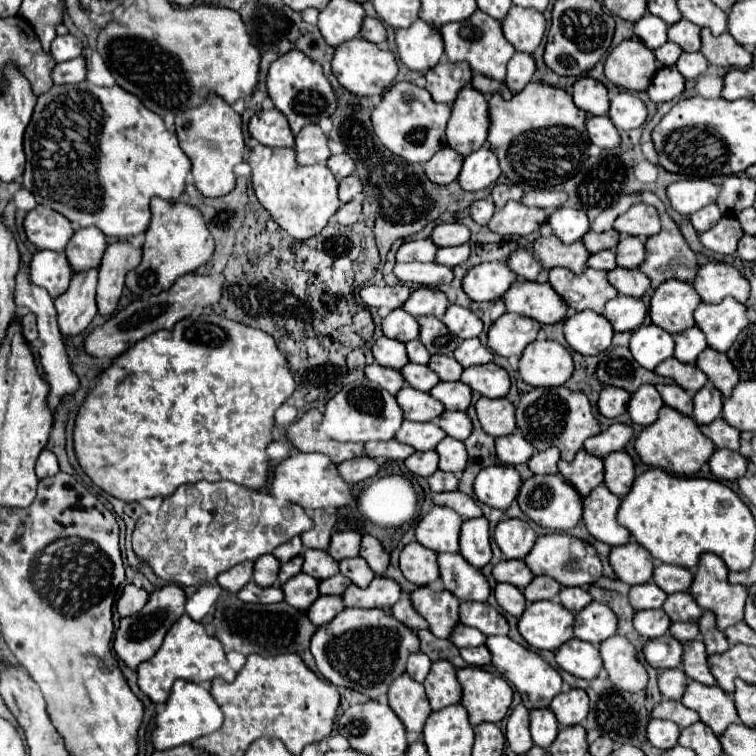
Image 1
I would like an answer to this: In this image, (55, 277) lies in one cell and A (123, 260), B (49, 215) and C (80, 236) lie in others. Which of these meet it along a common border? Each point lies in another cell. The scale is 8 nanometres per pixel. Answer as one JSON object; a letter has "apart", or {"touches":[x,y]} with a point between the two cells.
{"A":"apart","B":{"touches":[50,250]},"C":{"touches":[68,261]}}

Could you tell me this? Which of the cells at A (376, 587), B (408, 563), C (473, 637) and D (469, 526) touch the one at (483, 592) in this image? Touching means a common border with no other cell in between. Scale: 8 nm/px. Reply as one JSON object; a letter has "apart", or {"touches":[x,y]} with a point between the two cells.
{"A":"apart","B":{"touches":[437,567]},"C":"apart","D":{"touches":[468,561]}}

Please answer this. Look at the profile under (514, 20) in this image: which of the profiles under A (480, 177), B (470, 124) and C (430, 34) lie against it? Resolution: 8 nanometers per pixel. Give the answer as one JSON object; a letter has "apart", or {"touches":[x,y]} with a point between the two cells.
{"A":"apart","B":"apart","C":"apart"}

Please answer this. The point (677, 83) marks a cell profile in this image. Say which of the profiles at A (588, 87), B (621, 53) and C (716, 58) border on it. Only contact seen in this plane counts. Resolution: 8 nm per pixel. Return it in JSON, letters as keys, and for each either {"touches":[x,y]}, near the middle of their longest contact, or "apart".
{"A":"apart","B":{"touches":[652,78]},"C":"apart"}

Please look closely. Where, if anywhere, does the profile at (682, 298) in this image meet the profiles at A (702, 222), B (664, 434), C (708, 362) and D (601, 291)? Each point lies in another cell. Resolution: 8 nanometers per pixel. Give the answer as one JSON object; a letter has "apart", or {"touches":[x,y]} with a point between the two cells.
{"A":"apart","B":"apart","C":"apart","D":"apart"}

